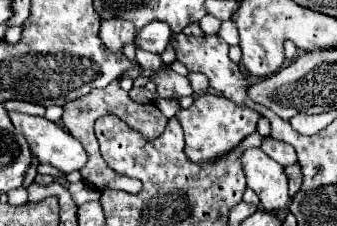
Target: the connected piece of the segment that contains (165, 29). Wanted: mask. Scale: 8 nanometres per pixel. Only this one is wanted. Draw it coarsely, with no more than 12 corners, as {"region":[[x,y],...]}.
{"region":[[151,22],[135,44],[153,54],[163,54],[171,40],[167,22]]}

